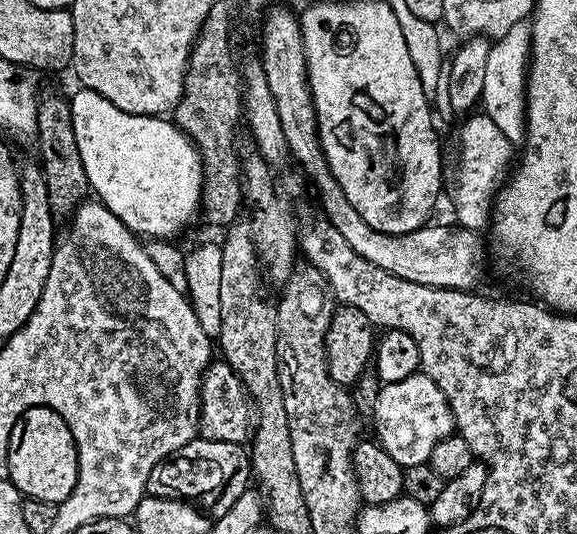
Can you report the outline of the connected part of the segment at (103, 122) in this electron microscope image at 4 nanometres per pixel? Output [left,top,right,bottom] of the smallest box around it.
[69,87,202,238]

